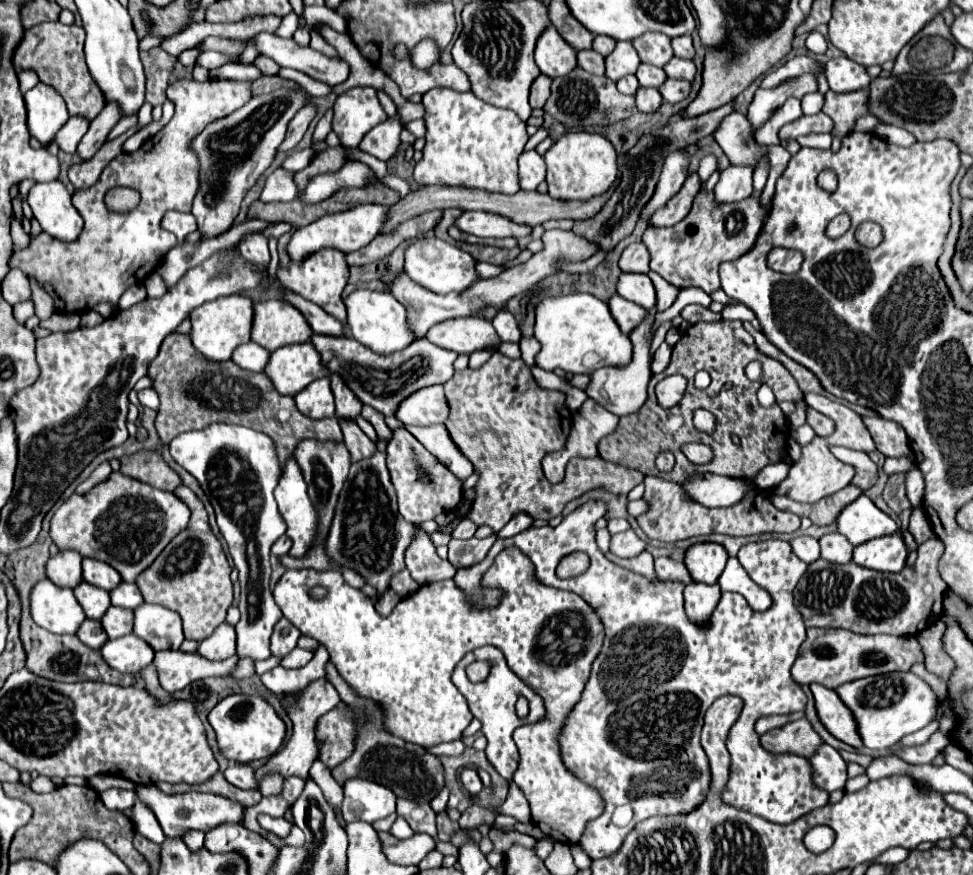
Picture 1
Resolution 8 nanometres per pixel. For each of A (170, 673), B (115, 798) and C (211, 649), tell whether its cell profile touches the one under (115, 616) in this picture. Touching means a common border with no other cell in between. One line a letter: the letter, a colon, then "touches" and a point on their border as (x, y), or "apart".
A: apart
B: apart
C: apart

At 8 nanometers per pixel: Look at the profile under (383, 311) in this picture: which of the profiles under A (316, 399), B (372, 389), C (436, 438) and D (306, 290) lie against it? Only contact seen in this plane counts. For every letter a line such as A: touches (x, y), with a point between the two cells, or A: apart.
A: apart
B: touches (376, 351)
C: apart
D: touches (346, 312)

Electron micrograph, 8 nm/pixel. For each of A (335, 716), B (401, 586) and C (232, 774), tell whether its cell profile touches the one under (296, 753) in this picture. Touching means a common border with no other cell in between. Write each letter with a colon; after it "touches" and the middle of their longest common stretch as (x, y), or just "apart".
A: touches (314, 731)
B: apart
C: touches (255, 777)

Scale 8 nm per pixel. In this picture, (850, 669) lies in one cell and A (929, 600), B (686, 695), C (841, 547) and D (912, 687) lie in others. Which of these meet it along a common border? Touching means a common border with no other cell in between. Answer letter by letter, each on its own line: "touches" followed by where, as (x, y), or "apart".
A: touches (860, 633)
B: touches (795, 660)
C: apart
D: touches (872, 675)

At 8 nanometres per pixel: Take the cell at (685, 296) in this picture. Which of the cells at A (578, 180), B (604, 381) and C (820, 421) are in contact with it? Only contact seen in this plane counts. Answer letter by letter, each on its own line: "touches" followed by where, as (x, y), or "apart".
A: apart
B: touches (653, 323)
C: apart

